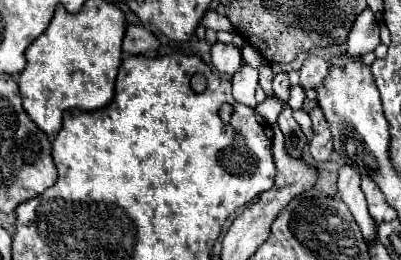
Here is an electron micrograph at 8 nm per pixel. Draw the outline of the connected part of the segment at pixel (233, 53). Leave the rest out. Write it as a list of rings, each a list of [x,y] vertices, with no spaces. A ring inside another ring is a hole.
[[[216,42],[216,44],[212,44],[210,54],[212,54],[212,66],[220,74],[234,76],[238,72],[238,68],[240,68],[240,50],[234,44]]]

